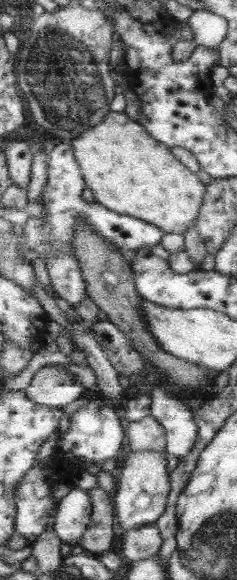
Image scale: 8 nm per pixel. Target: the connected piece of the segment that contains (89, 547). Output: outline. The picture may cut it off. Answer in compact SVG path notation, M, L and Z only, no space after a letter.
M97 486L90 491L91 497L94 498L94 522L90 526L90 530L86 533L82 541L82 547L87 553L100 557L115 546L115 510L113 500L111 500L112 492Z

